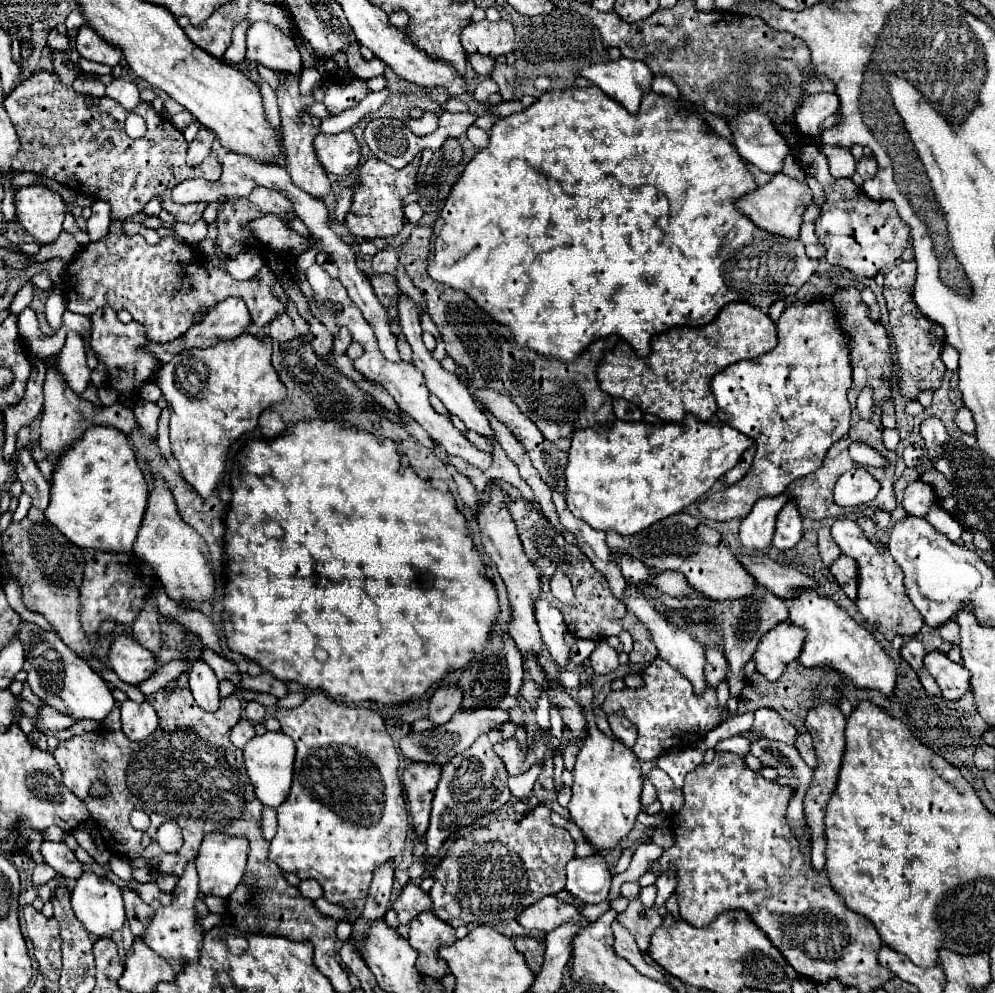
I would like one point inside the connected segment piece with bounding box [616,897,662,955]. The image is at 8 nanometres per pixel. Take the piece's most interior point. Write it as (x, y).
(641, 921)

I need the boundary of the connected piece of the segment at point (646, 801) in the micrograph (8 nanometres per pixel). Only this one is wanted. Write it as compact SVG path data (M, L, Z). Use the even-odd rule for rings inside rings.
M644 781L644 789L642 789L642 797L640 797L640 803L642 803L642 811L648 811L648 805L652 805L656 801L656 789Z

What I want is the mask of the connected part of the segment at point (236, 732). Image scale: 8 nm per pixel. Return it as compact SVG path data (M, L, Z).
M240 719L240 721L232 727L232 731L230 731L232 743L234 743L236 747L240 747L240 749L242 749L252 737L254 737L254 725L252 725L248 719Z

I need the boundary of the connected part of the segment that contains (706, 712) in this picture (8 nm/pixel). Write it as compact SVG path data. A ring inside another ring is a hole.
M656 657L652 665L646 665L644 687L640 689L624 689L624 691L610 691L606 701L602 703L604 713L622 713L638 727L638 741L632 747L640 761L658 759L658 755L672 747L672 737L690 739L690 733L704 735L720 723L720 707L716 703L716 691L708 689L702 697L692 693L692 685L682 673L676 673L668 661Z

